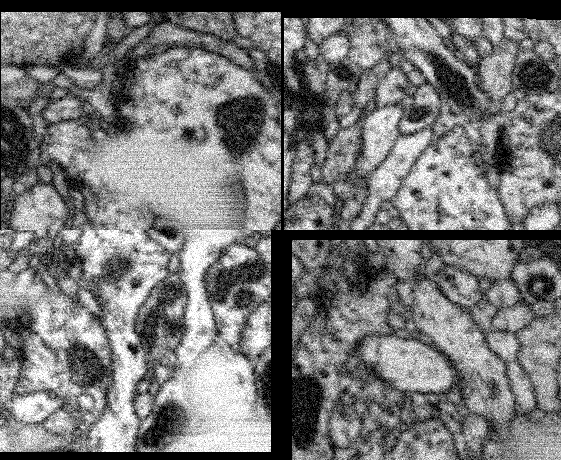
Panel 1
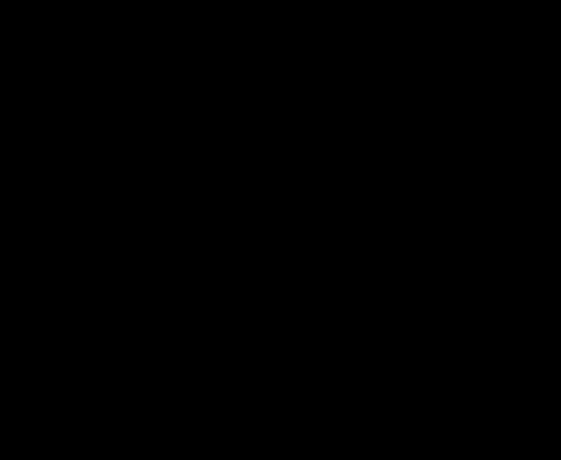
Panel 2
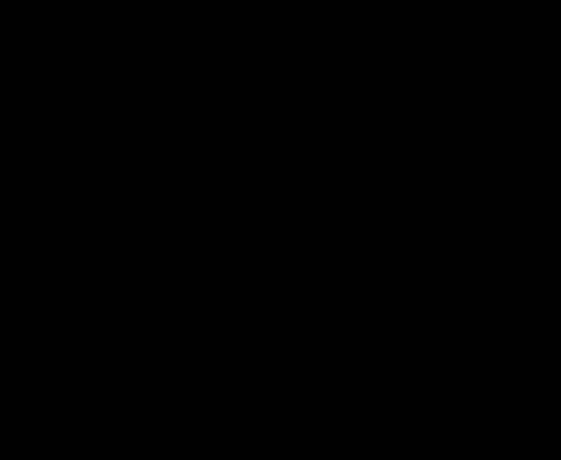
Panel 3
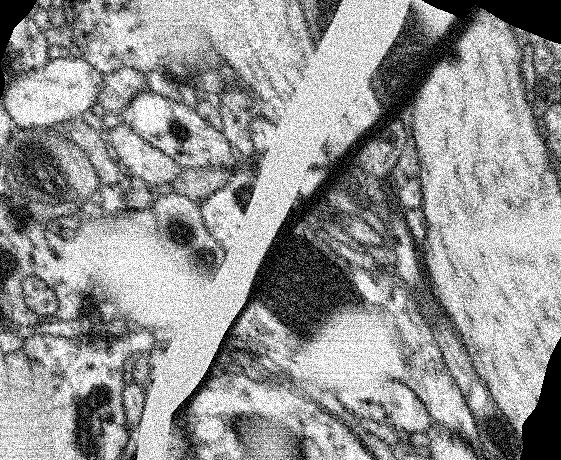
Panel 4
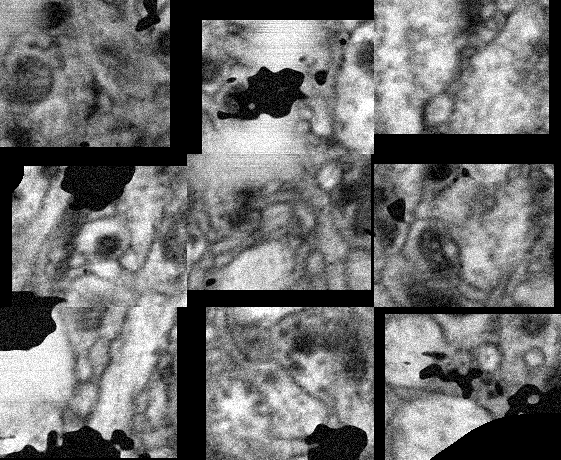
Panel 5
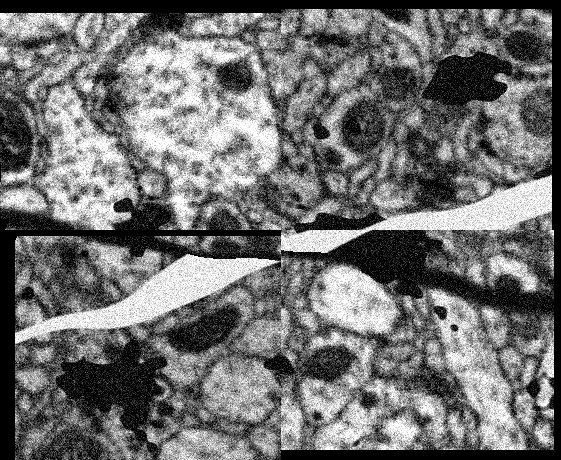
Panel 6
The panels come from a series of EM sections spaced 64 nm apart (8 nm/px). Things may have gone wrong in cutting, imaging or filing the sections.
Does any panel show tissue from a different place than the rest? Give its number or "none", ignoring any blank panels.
4

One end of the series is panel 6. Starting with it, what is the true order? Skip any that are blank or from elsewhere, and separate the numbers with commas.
6, 5, 1

